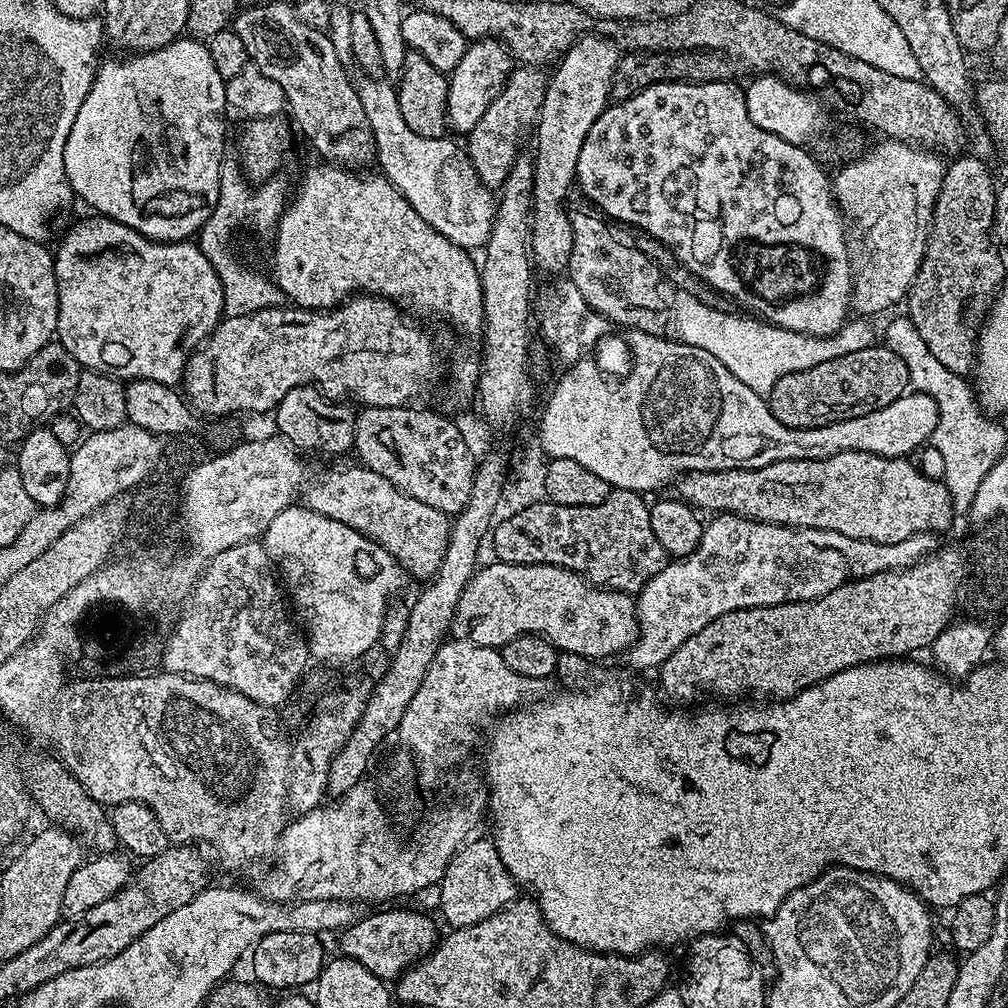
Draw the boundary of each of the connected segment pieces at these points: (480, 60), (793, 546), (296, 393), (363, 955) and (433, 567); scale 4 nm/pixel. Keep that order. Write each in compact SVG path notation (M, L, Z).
M499 39L474 40L462 54L462 62L454 66L454 70L448 76L448 110L447 123L460 134L466 134L478 126L478 118L486 114L490 102L502 94L506 82L510 78L514 67L512 55Z
M716 514L709 520L712 521L704 524L704 533L696 549L689 556L669 562L662 571L654 574L654 578L650 578L650 582L644 584L635 597L640 635L626 652L626 657L634 667L659 669L666 658L670 658L670 654L674 654L674 650L686 642L686 638L694 638L702 626L714 622L714 618L722 618L722 614L730 614L730 610L817 600L848 580L861 580L863 576L909 568L911 564L917 564L924 557L932 555L938 548L937 537L931 532L919 532L897 544L887 544L846 538L846 534L838 534L834 530L791 528L785 524L767 524L731 514Z
M301 386L290 390L290 394L286 394L286 398L282 398L274 410L276 428L280 431L277 433L293 448L325 452L328 456L340 456L347 448L349 451L355 445L357 415L357 409L351 403L329 400L316 386Z
M394 906L385 907L385 912L372 912L369 916L361 915L356 923L350 927L343 929L339 933L340 936L340 952L350 957L352 960L362 962L362 966L366 966L366 970L370 970L370 974L374 974L380 980L385 982L395 982L399 980L400 973L417 964L420 959L428 955L438 943L438 935L436 936L436 924L428 916L423 916L420 912L411 912L408 908L392 908Z
M363 466L355 467L340 468L318 477L313 484L311 481L303 493L303 503L381 544L411 577L435 576L448 545L449 517L434 510L434 506L426 506L426 502L418 502L418 498L410 498L410 494L398 490L382 474Z

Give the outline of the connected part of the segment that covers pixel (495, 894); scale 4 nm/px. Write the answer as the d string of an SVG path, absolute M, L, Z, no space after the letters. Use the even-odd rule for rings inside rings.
M491 838L469 839L454 854L440 879L440 912L452 928L469 928L498 914L518 896L516 879L508 873Z

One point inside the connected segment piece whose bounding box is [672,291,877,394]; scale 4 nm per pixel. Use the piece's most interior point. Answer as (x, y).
(758, 353)

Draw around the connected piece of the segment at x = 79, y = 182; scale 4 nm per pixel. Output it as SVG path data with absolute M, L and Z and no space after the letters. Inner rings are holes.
M181 38L165 48L132 54L124 59L128 60L108 60L105 64L103 61L97 67L96 77L90 86L90 94L86 94L86 102L82 102L82 110L78 110L78 118L74 118L74 126L70 126L70 138L66 138L66 150L64 151L68 184L77 197L81 196L92 207L93 213L122 222L138 234L142 234L147 240L187 241L199 233L201 226L208 221L218 202L218 178L226 151L226 145L224 145L224 112L226 113L228 108L228 99L224 89L226 82L222 74L218 74L214 62L210 59L207 43L191 38Z

